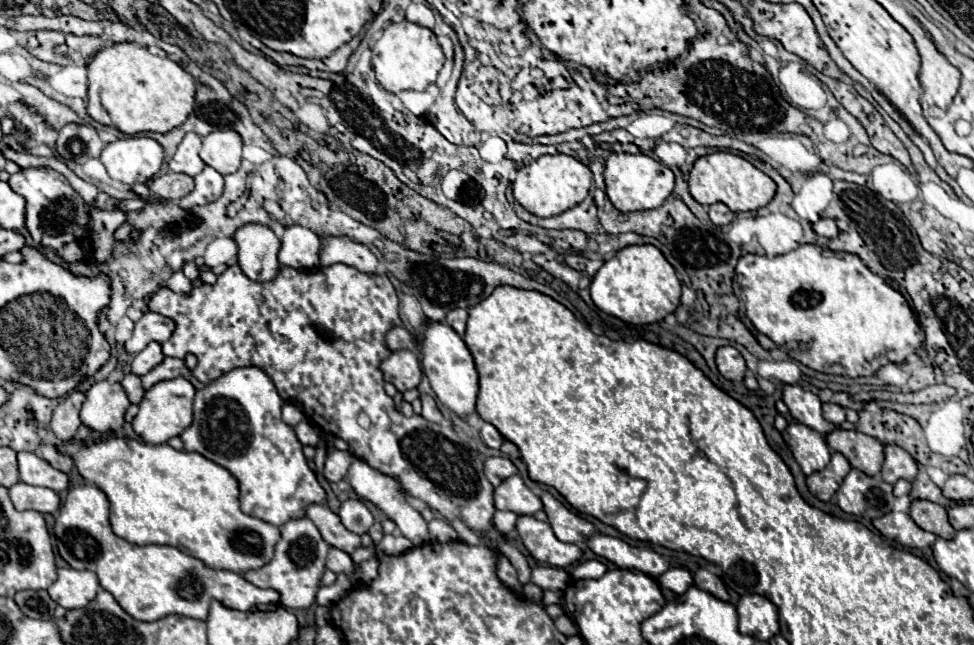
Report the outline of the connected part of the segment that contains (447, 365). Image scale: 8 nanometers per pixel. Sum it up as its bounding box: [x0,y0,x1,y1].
[422,322,478,418]

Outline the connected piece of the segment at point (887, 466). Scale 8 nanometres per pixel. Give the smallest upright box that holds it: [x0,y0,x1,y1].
[882,446,918,484]

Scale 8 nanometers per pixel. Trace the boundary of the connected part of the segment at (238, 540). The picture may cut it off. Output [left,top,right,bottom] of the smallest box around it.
[60,438,280,574]

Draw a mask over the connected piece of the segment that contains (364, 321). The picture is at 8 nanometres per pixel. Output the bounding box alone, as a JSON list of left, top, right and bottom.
[148,264,494,532]

